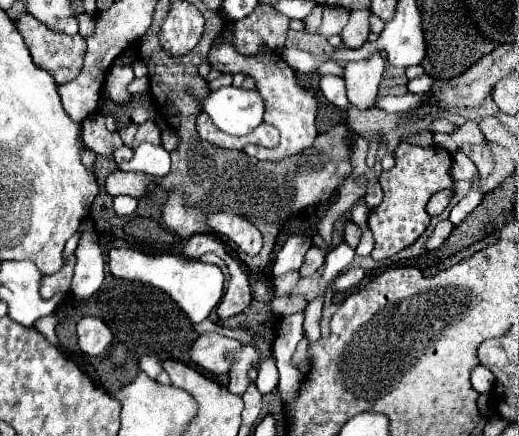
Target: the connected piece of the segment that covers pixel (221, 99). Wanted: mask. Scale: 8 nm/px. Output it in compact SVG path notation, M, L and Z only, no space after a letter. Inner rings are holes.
M233 85L219 87L217 91L209 91L209 95L199 101L199 107L201 107L201 113L207 113L213 119L213 123L229 135L251 133L259 123L263 123L263 111L265 111L263 99L257 91L247 91L247 89L241 89L241 87L237 89Z

